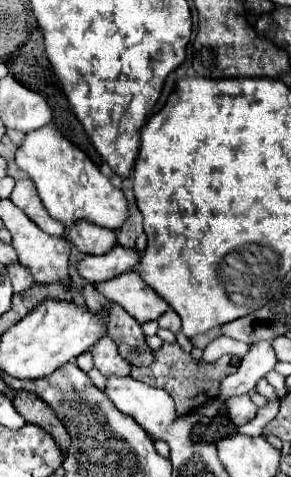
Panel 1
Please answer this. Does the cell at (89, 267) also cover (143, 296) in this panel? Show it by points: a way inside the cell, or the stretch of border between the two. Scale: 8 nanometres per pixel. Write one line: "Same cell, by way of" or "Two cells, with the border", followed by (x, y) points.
Two cells, with the border (95, 284), (103, 281), (109, 281), (109, 279), (113, 279), (113, 277), (118, 277), (123, 273), (128, 273), (129, 271), (138, 270)

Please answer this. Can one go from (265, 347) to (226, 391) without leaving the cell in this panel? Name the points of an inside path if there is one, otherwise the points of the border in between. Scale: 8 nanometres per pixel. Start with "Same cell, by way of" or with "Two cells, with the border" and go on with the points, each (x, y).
Same cell, by way of (244, 370)

